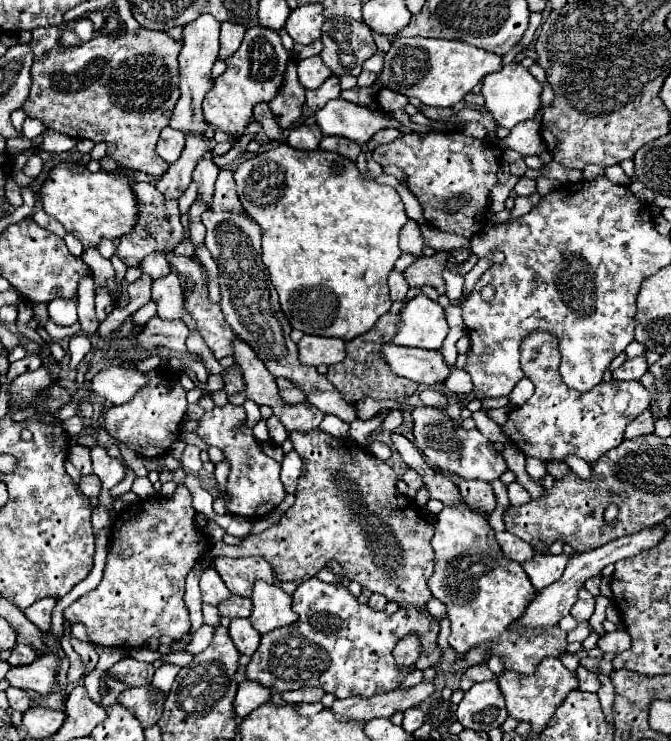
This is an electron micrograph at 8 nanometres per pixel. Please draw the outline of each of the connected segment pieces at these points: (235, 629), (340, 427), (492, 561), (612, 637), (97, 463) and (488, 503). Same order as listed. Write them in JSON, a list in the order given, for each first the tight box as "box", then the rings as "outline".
[{"box":[230,619,260,655],"outline":[[[232,619],[230,623],[230,637],[242,655],[252,655],[258,649],[260,633],[250,625],[248,619]]]},{"box":[320,415,348,437],"outline":[[[326,415],[320,423],[320,429],[334,435],[334,437],[348,437],[348,423],[344,423],[342,419],[338,419],[336,415]]]},{"box":[428,507,568,675],"outline":[[[444,507],[438,513],[432,547],[436,553],[436,565],[428,585],[432,595],[448,609],[452,627],[448,643],[458,655],[464,655],[478,643],[492,641],[495,644],[486,662],[494,655],[499,656],[506,669],[530,675],[544,657],[560,657],[566,653],[568,641],[560,627],[550,627],[546,631],[510,630],[510,623],[522,615],[536,589],[530,587],[530,579],[522,565],[504,557],[494,539],[494,529],[484,517],[476,517],[470,509]]]},{"box":[598,629,630,653],"outline":[[[624,629],[606,633],[598,641],[598,649],[602,649],[604,653],[622,653],[622,651],[630,649],[630,635]]]},{"box":[90,445,124,512],"outline":[[[94,445],[90,449],[90,457],[92,457],[92,469],[100,477],[100,481],[102,481],[99,501],[109,512],[113,512],[114,499],[110,495],[110,489],[124,479],[124,463],[114,459],[114,457],[110,457],[106,453],[106,449],[102,449],[98,445]]]},{"box":[458,479,496,513],"outline":[[[460,479],[458,489],[460,489],[460,493],[462,493],[462,497],[466,499],[468,505],[472,505],[472,507],[476,507],[480,511],[486,511],[486,513],[494,511],[496,497],[492,493],[490,483],[480,481],[480,479],[470,479],[470,481],[468,479]]]}]

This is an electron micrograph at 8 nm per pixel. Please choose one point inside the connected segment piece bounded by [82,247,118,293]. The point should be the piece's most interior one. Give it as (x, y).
(103, 271)

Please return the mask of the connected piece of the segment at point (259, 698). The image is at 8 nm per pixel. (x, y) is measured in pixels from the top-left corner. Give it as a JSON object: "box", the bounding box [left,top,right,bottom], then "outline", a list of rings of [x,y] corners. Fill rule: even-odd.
{"box":[234,681,270,717],"outline":[[[242,681],[238,685],[238,693],[234,697],[234,713],[238,717],[246,717],[256,707],[270,701],[270,691],[254,681]]]}

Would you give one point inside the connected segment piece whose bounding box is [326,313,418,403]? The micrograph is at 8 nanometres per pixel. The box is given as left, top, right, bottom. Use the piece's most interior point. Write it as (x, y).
(362, 374)

